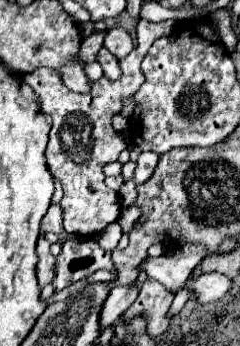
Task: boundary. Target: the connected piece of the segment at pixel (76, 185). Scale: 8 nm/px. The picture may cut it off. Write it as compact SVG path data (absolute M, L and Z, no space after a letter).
M140 19L138 31L136 31L136 47L128 57L120 59L122 77L116 81L100 77L92 83L88 93L70 91L62 83L58 71L50 71L46 67L40 67L34 73L24 75L26 85L30 85L40 99L40 111L52 117L50 141L46 147L46 165L48 165L48 171L62 183L62 189L64 189L64 197L60 201L62 215L64 215L62 225L72 235L94 237L96 233L104 231L110 223L120 219L122 205L120 205L118 193L104 185L102 167L110 161L116 161L120 151L124 151L128 143L120 137L118 131L114 131L110 117L122 109L124 97L134 95L134 91L138 91L138 87L142 85L140 63L146 57L146 51L150 49L150 45L158 37L170 35L174 25L176 25L174 21L150 23Z

